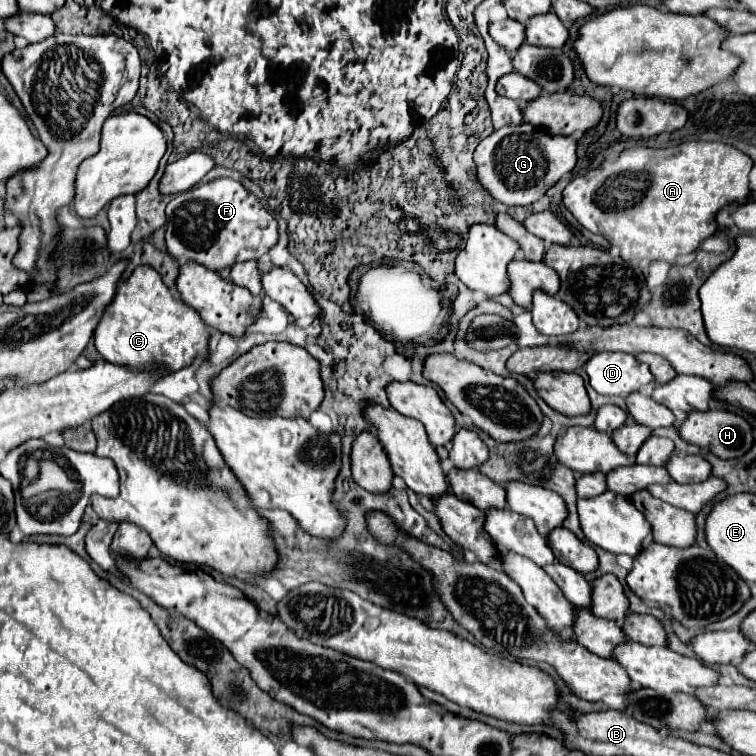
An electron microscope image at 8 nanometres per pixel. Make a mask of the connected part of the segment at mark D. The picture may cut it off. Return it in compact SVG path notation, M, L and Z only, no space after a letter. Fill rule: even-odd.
M598 352L590 356L586 372L590 386L604 396L626 396L654 380L646 364L638 362L634 354L624 352Z

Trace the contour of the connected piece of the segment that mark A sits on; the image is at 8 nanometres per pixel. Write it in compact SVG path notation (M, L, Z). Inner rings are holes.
M682 142L670 148L634 146L616 160L604 160L598 168L576 176L564 188L562 202L584 228L618 246L622 260L664 260L674 264L676 256L692 254L704 238L718 230L716 214L722 206L750 194L748 174L752 166L754 162L744 152L724 142Z

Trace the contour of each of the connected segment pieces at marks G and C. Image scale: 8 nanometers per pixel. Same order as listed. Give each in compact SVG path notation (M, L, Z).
M532 124L504 126L484 138L476 152L478 182L502 204L526 206L536 202L576 164L576 140L570 136L554 136Z
M144 264L118 286L94 330L94 346L104 360L114 364L130 368L160 366L176 372L190 366L194 356L208 352L208 330L198 312L182 304L164 286L158 272Z

